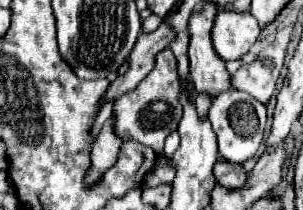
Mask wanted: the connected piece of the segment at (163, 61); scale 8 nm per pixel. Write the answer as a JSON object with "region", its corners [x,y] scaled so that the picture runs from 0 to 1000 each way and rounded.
{"region":[[[558,229],[518,257],[512,324],[485,352],[472,390],[459,390],[459,419],[446,438],[419,438],[393,457],[380,486],[380,629],[406,667],[452,667],[479,695],[498,695],[525,743],[538,743],[538,676],[545,657],[584,619],[584,590],[597,571],[604,514],[591,514],[591,362],[584,362],[584,286]]]}

